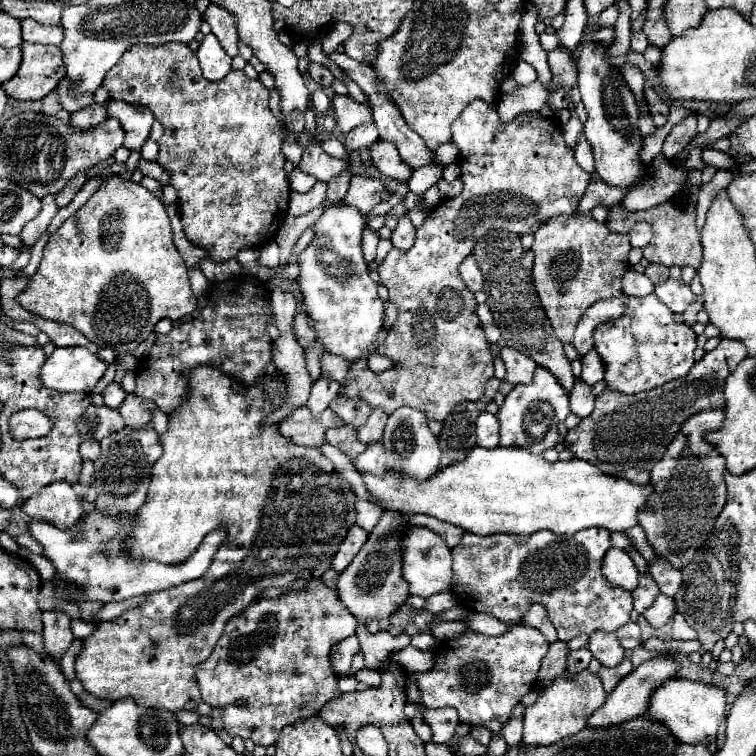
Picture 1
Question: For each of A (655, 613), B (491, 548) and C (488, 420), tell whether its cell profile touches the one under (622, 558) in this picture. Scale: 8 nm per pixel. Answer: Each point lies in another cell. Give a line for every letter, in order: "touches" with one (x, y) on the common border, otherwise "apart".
A: apart
B: touches (607, 578)
C: apart

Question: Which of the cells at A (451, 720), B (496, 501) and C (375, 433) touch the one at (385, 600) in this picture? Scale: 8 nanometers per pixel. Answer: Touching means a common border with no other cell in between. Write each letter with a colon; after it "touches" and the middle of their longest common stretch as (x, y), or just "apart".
A: apart
B: touches (396, 511)
C: apart

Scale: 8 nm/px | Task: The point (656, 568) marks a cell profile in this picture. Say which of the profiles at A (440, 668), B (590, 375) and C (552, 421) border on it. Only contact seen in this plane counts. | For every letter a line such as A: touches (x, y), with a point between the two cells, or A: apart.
A: apart
B: apart
C: apart

